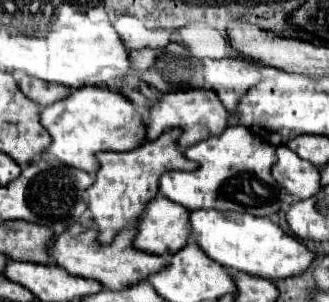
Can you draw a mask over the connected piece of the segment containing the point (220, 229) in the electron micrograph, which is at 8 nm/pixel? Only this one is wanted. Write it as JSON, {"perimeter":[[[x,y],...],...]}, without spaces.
{"perimeter":[[[191,210],[191,240],[215,262],[229,272],[247,272],[267,280],[279,280],[287,276],[303,274],[313,260],[313,252],[299,242],[295,236],[283,232],[269,218],[255,218],[241,212],[219,212],[219,210]]]}

